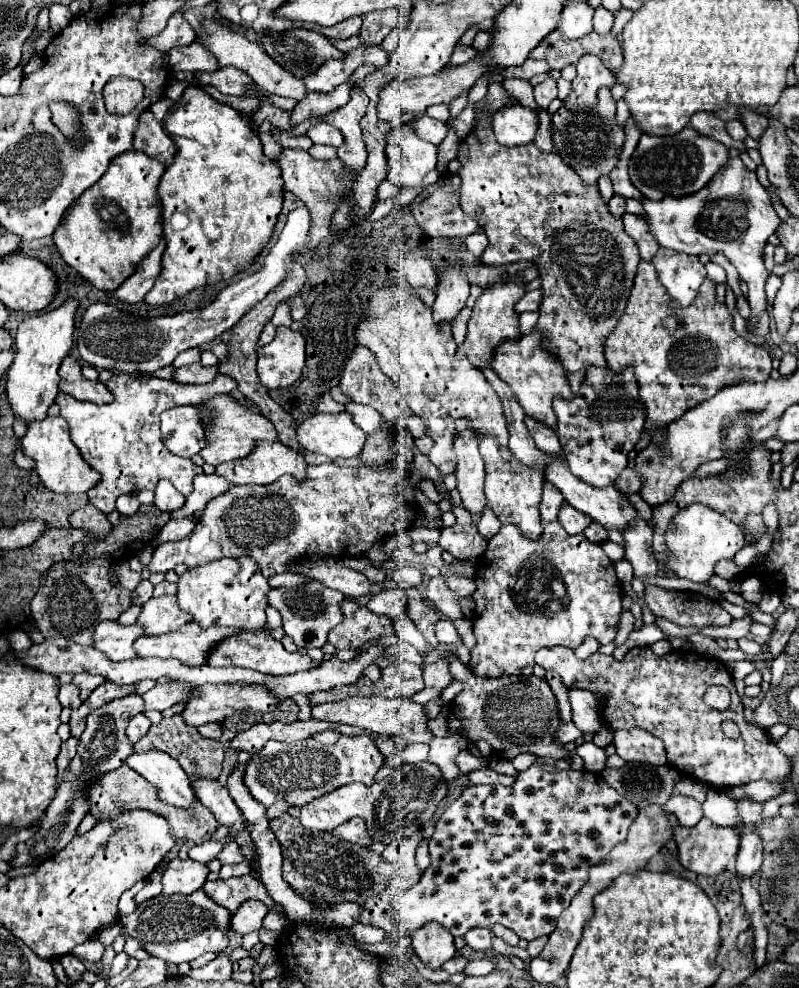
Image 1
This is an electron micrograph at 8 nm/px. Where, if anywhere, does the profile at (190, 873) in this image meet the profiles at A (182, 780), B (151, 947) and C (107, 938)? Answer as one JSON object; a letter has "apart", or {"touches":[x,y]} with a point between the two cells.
{"A":"apart","B":{"touches":[181,893]},"C":"apart"}

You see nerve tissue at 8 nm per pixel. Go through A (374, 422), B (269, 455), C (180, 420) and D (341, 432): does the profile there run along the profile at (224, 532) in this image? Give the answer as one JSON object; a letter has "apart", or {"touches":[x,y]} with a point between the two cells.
{"A":{"touches":[375,410]},"B":{"touches":[275,480]},"C":"apart","D":{"touches":[363,445]}}

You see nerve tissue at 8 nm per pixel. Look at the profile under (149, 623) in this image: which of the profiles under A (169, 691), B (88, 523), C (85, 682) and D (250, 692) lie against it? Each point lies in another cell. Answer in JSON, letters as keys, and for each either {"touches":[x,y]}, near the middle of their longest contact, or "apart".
{"A":"apart","B":"apart","C":"apart","D":"apart"}

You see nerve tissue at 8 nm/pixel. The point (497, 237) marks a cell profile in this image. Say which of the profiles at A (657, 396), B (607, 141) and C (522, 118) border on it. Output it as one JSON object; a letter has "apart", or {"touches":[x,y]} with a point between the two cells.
{"A":{"touches":[620,316]},"B":{"touches":[574,171]},"C":{"touches":[497,139]}}

